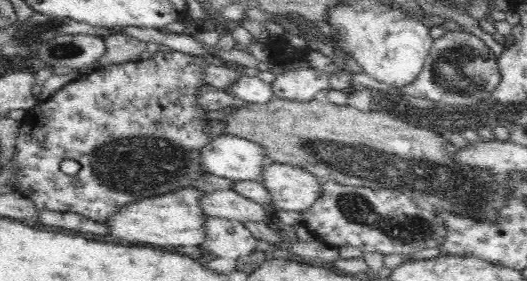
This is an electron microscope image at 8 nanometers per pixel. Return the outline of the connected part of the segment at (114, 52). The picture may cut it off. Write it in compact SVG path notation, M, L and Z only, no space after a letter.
M115 34L104 40L109 51L107 51L107 55L100 61L102 66L140 62L141 55L147 52L147 42L135 39L134 37Z

